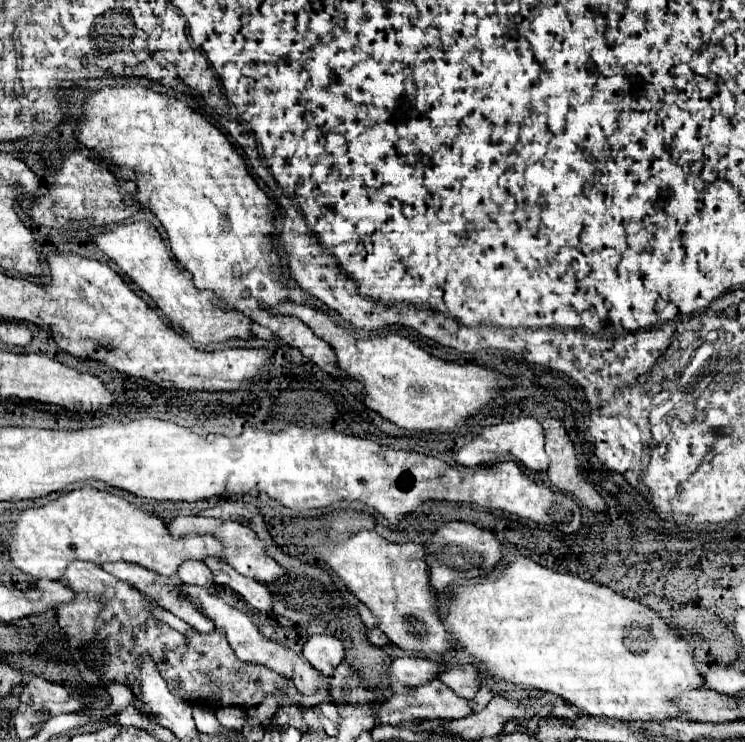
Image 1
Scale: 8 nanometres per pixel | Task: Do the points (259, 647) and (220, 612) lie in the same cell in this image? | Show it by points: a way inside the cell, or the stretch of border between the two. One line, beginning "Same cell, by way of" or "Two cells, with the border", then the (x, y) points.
Same cell, by way of (241, 629)

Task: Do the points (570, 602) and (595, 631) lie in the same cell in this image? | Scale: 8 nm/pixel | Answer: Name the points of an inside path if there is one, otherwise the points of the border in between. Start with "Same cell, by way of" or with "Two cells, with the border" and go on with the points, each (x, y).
Same cell, by way of (591, 608)

